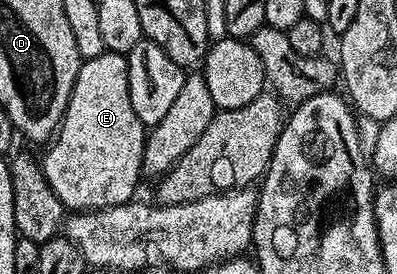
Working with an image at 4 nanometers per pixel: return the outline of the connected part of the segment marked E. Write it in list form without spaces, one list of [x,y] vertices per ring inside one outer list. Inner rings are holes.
[[[106,50],[101,57],[82,60],[58,132],[46,148],[48,151],[41,155],[45,181],[49,181],[49,189],[57,193],[64,208],[71,213],[100,211],[113,205],[130,203],[136,198],[135,186],[143,175],[144,138],[143,123],[137,117],[137,113],[133,113],[133,101],[129,101],[129,69],[126,54]]]

